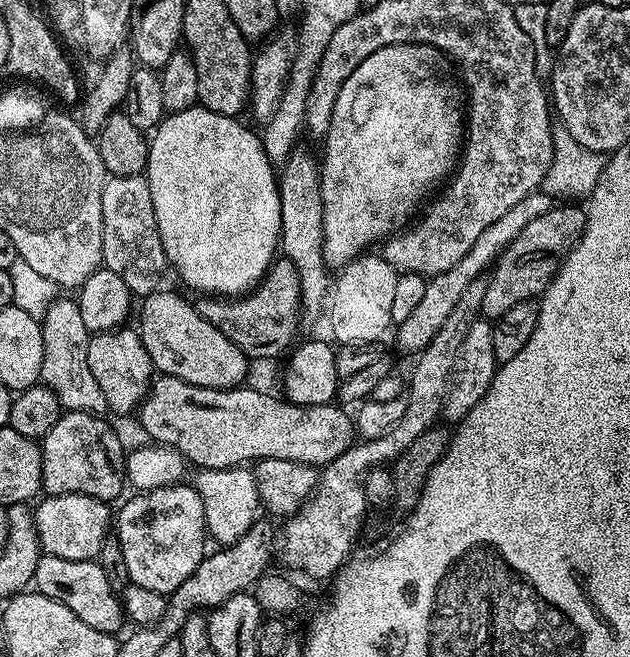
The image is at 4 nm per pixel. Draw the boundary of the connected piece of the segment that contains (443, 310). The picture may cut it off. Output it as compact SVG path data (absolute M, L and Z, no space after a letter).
M537 190L522 198L513 209L508 210L506 214L498 218L497 222L482 230L478 238L472 243L472 248L457 266L444 271L440 275L431 277L426 283L422 294L422 299L418 302L417 309L397 325L396 346L397 348L410 356L420 353L434 334L446 322L449 314L456 309L457 302L461 300L462 294L469 291L472 282L485 270L485 272L495 263L497 257L508 248L510 242L522 232L528 222L538 218L540 214L546 214L554 207L554 200L543 190Z

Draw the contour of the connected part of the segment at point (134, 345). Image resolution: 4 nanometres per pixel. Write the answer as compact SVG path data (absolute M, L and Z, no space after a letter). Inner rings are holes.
M128 327L97 332L88 341L90 370L94 370L94 382L98 382L98 390L102 390L106 398L108 412L117 412L120 416L128 416L131 412L133 415L139 409L154 379L150 354L146 354L146 346L142 346L139 331L135 327Z

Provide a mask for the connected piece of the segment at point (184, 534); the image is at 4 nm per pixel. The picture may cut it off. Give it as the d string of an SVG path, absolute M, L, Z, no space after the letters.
M188 482L132 495L121 506L120 517L114 520L114 534L122 546L124 569L135 587L171 594L198 570L206 555L202 498Z

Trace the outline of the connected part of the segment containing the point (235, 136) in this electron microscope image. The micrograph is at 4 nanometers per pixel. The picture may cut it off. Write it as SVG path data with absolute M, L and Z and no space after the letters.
M195 107L187 108L181 112L173 112L171 114L165 115L164 119L160 121L160 125L154 129L150 136L150 143L148 146L148 166L146 169L146 179L148 185L150 186L150 198L154 198L154 218L158 222L158 234L162 238L162 246L164 247L164 253L168 259L171 271L177 272L190 287L196 292L204 292L200 294L207 294L212 298L235 298L237 296L247 296L249 292L254 291L260 284L260 280L268 272L268 267L271 266L272 261L277 259L278 249L280 246L280 227L282 226L282 210L280 209L280 185L278 183L278 172L277 169L272 167L272 163L266 158L266 150L264 149L264 141L259 135L256 136L252 132L247 132L246 129L240 125L241 121L234 116L227 116L226 114L218 114L214 110L209 108Z

